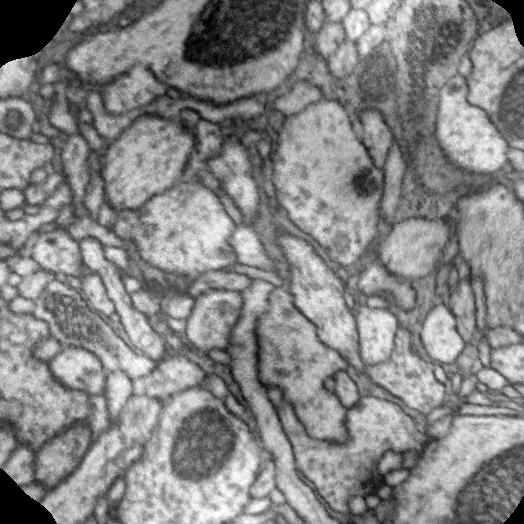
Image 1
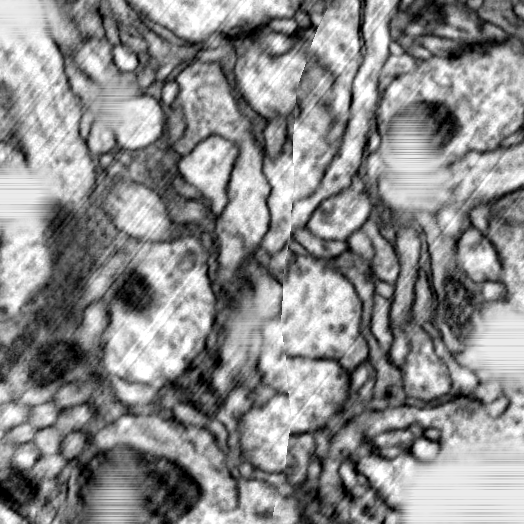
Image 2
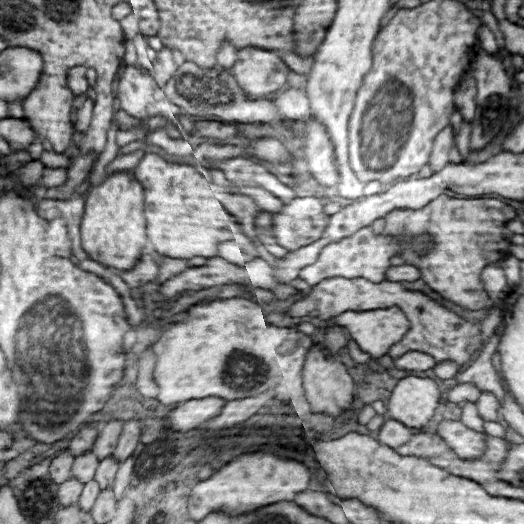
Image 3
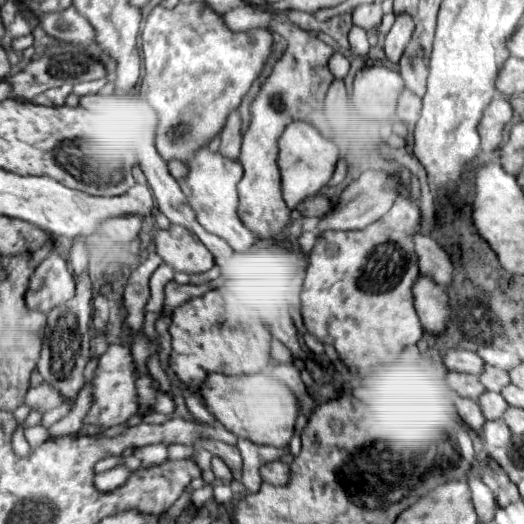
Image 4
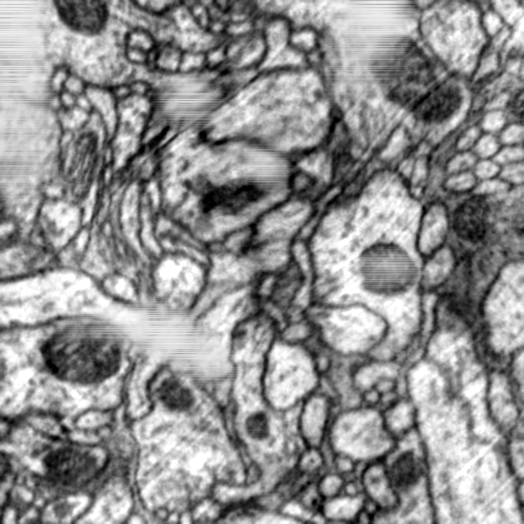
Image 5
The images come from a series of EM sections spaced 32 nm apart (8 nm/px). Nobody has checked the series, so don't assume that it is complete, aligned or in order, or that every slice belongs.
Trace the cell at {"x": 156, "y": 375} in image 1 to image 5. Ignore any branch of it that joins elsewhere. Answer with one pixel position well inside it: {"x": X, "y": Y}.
{"x": 118, "y": 285}

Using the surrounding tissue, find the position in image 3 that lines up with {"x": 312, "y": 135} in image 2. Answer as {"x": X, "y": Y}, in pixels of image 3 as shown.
{"x": 378, "y": 246}

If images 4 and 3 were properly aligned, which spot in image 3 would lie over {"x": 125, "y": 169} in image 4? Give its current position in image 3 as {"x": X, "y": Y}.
{"x": 375, "y": 171}

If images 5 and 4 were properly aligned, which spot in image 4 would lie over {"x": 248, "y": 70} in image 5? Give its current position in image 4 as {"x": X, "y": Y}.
{"x": 232, "y": 442}

